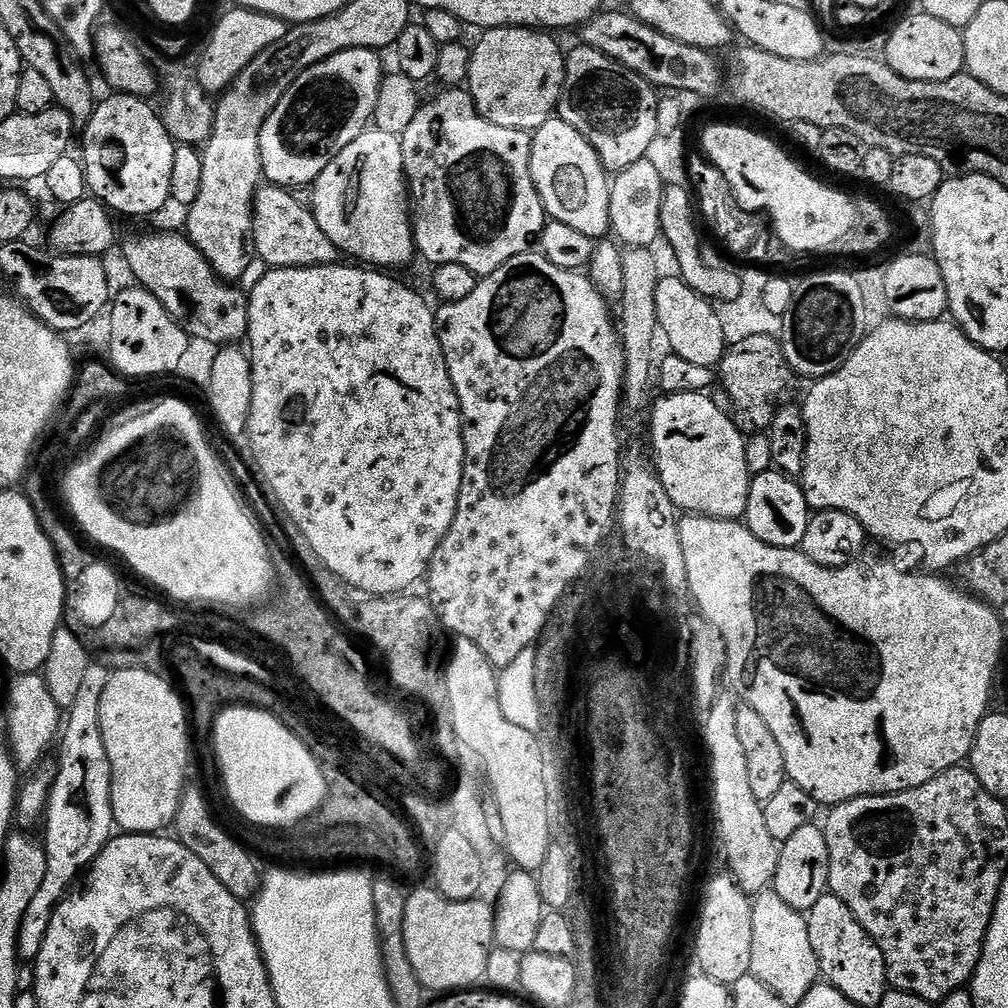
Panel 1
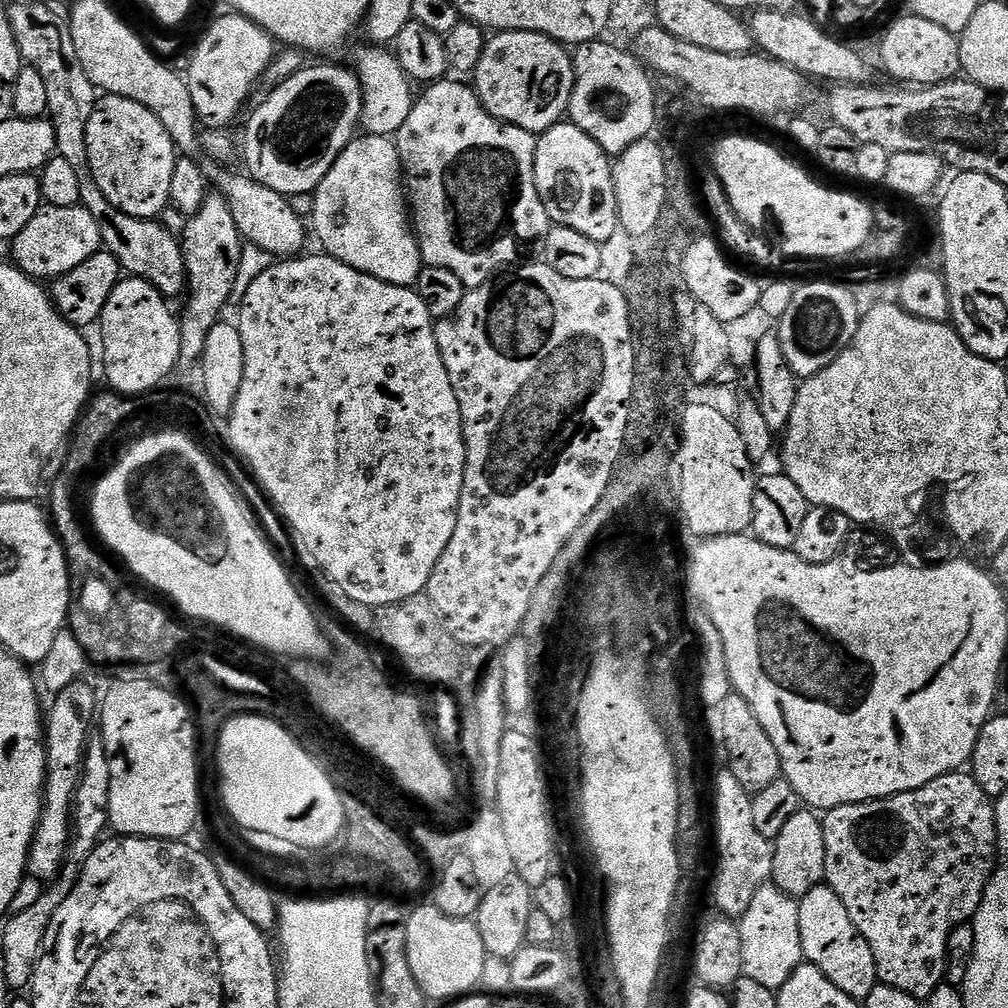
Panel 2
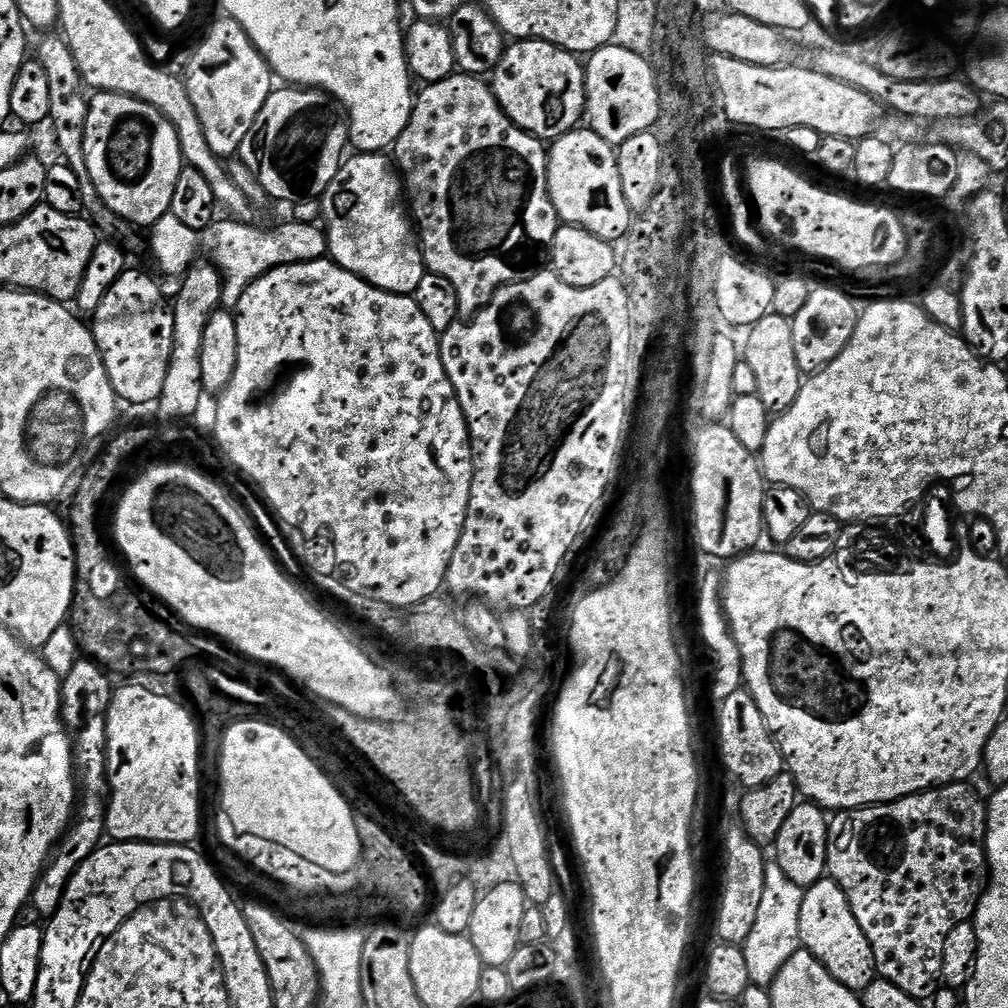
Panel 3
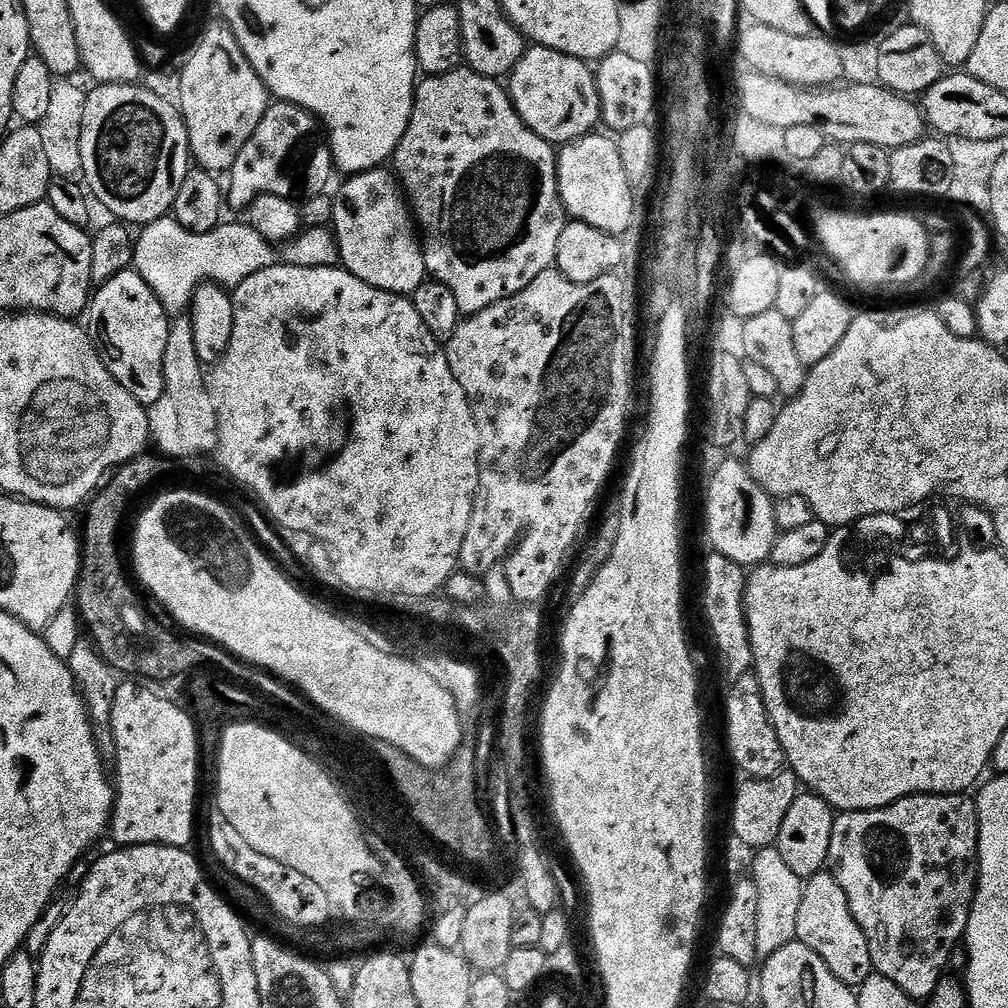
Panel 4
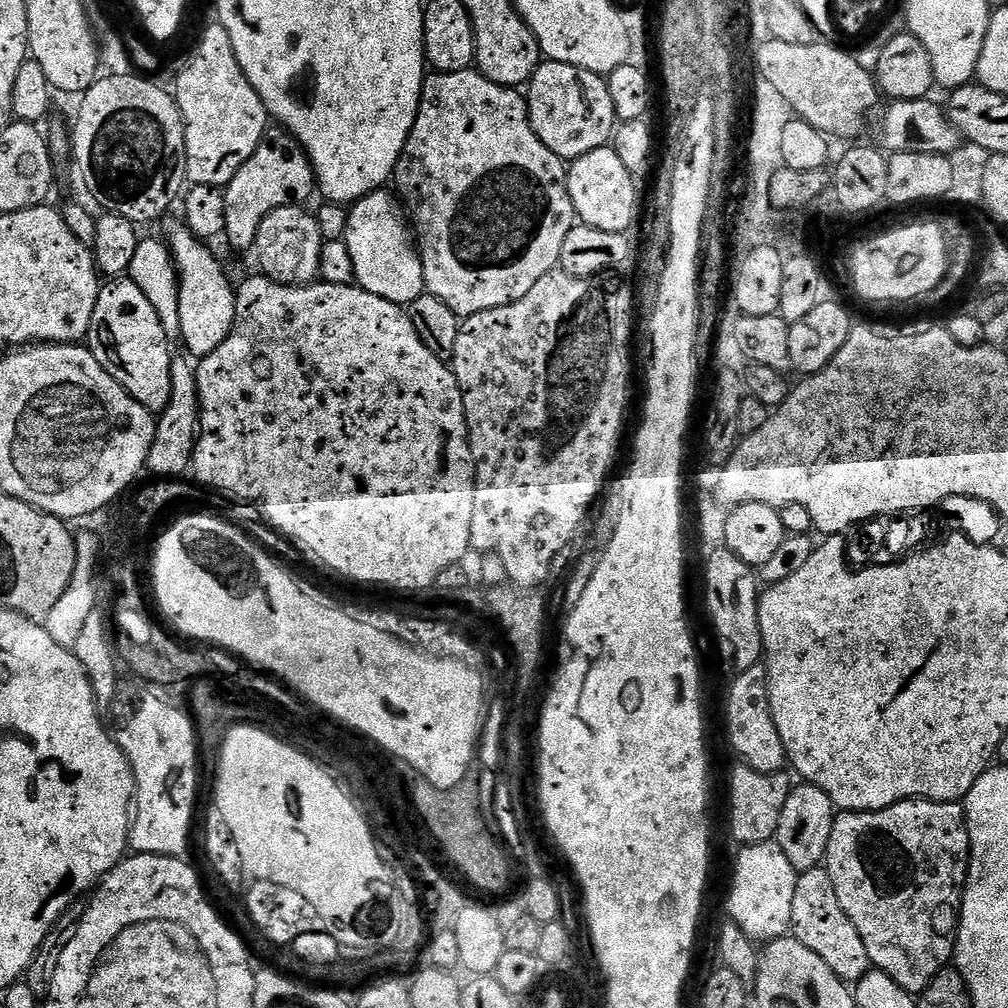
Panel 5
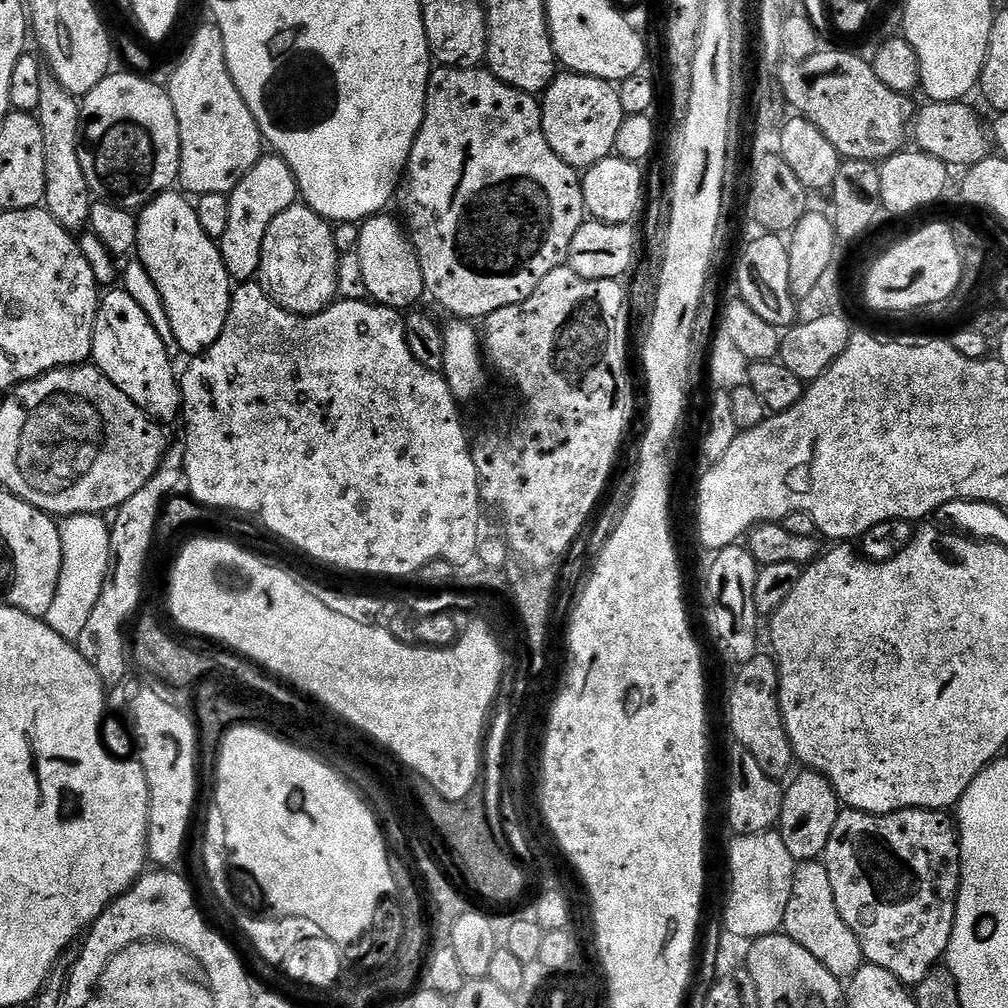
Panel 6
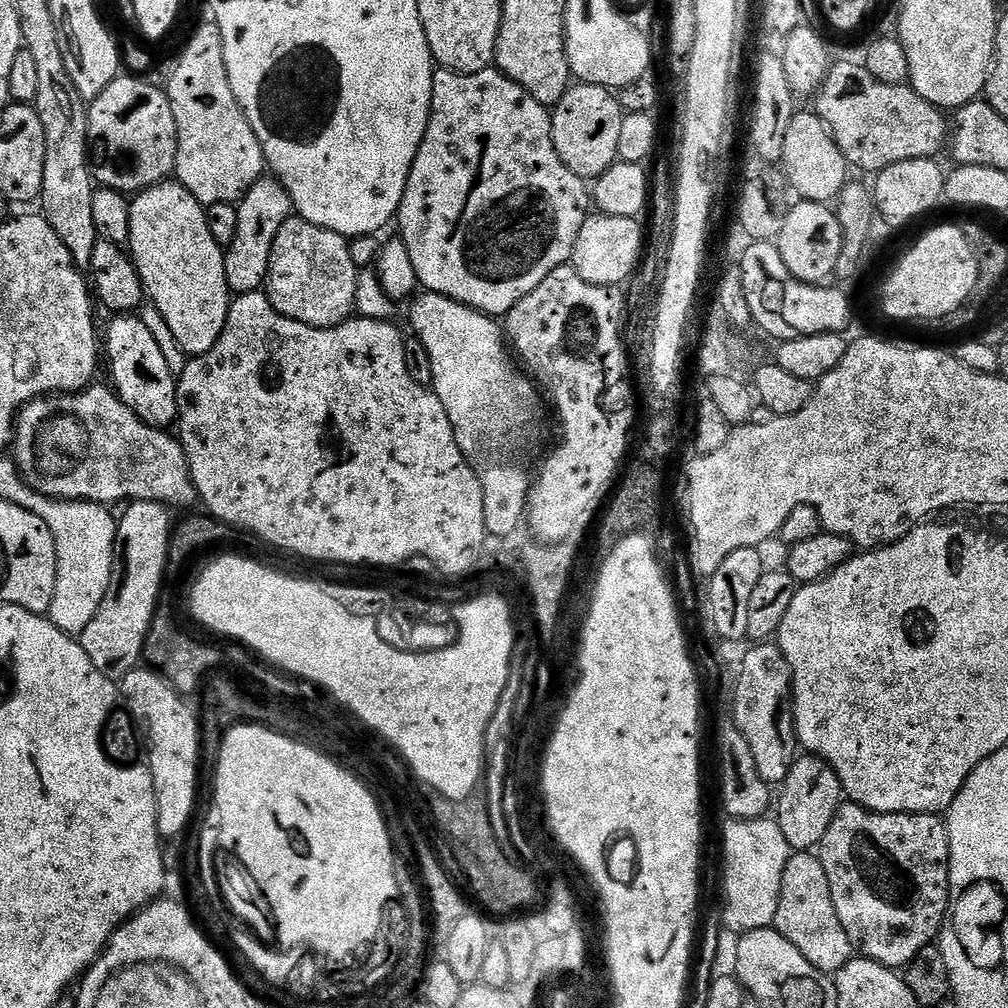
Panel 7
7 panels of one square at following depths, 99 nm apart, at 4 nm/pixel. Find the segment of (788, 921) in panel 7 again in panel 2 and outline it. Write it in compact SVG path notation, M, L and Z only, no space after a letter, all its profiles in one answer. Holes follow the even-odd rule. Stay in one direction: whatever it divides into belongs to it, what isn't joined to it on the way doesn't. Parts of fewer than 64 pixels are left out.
M821 886L799 897L798 903L805 961L822 970L822 974L826 974L826 978L830 978L830 982L842 990L842 994L854 1001L863 1002L878 983L876 959L866 938L862 938L854 922L850 922L850 914L842 898L838 898L834 889Z

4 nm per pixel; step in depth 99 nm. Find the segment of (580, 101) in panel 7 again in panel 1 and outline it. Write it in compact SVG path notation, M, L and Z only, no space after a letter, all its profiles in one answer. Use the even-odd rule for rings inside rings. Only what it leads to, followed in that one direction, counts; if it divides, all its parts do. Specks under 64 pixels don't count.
M489 28L483 33L484 36L472 48L472 57L470 58L470 74L468 75L468 82L466 90L472 95L472 101L476 104L476 109L482 113L487 120L494 122L494 126L506 126L514 130L522 130L523 132L533 133L536 129L542 126L542 122L553 119L554 113L560 106L560 95L564 89L564 79L566 78L566 66L564 61L566 59L565 49L560 49L560 44L555 40L555 35L549 34L544 30L537 30L534 28Z

